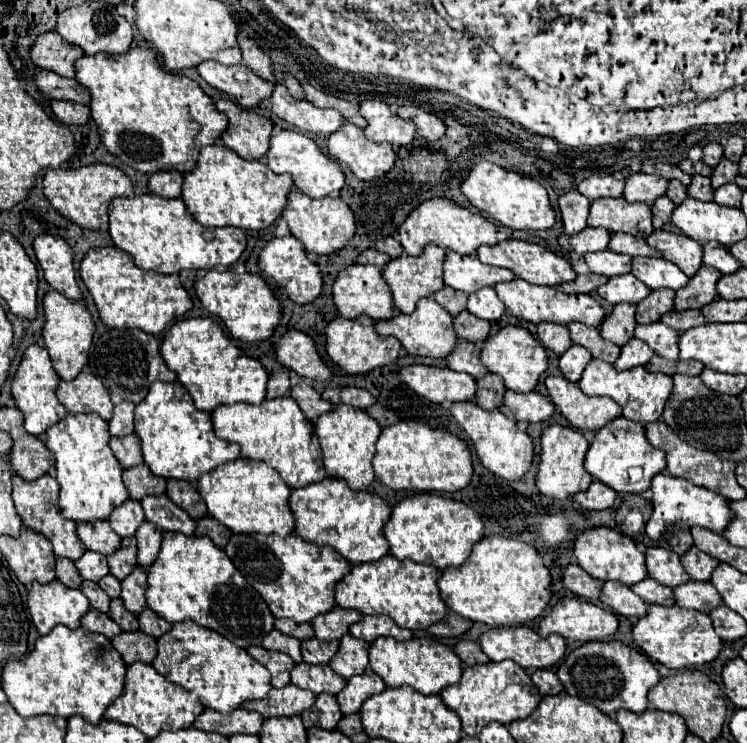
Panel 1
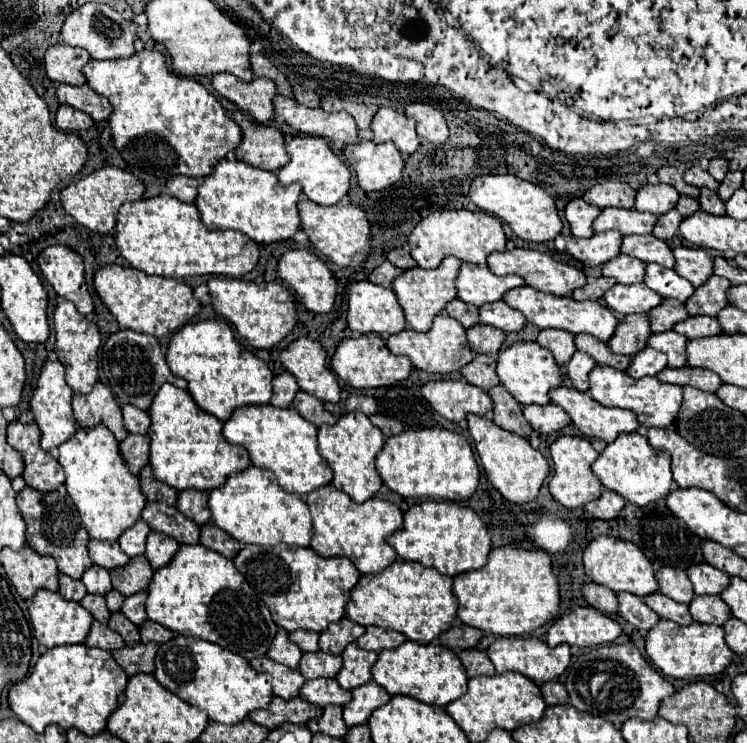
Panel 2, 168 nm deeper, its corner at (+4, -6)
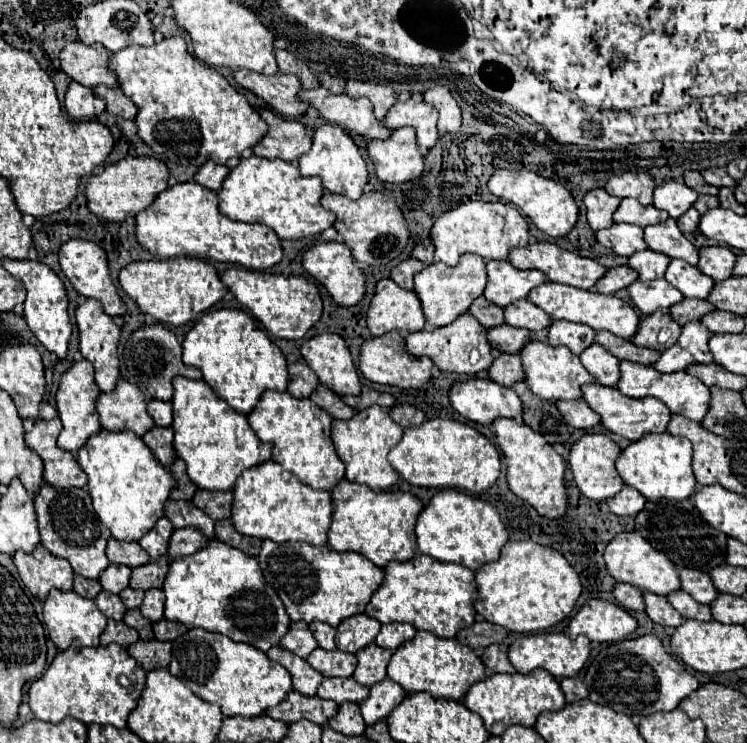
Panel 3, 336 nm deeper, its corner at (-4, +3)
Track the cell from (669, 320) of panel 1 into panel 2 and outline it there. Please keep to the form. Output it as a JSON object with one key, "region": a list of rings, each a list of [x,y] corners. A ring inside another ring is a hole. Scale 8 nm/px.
{"region":[[[689,317],[687,321],[677,323],[675,331],[685,335],[687,339],[713,337],[713,335],[721,335],[723,333],[717,317]]]}

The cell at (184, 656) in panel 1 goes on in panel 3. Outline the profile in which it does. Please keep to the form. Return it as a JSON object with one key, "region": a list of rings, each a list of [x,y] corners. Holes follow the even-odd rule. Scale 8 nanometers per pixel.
{"region":[[[201,628],[187,630],[181,638],[173,640],[169,672],[191,688],[195,696],[217,704],[223,716],[259,716],[267,708],[277,706],[291,690],[291,674],[281,664],[271,662],[265,652]]]}

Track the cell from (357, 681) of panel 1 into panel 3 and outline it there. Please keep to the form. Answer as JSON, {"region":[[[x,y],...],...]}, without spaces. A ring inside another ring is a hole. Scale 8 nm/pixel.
{"region":[[[385,678],[369,688],[367,700],[359,702],[361,716],[365,718],[367,724],[383,720],[393,710],[393,706],[397,706],[403,698],[405,698],[405,690],[397,682]]]}

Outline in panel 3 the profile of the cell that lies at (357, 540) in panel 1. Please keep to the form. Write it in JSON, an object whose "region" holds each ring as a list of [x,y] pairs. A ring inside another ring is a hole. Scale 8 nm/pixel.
{"region":[[[341,480],[331,490],[333,518],[329,528],[329,546],[337,552],[359,552],[375,566],[385,566],[389,560],[405,562],[415,554],[415,520],[423,504],[409,492],[375,492],[361,484]]]}

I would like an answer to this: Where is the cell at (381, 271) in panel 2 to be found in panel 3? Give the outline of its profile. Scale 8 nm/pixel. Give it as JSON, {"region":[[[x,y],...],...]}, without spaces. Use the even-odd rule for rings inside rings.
{"region":[[[407,258],[407,260],[403,260],[403,262],[399,262],[393,270],[391,270],[391,278],[397,282],[397,284],[401,284],[403,288],[413,288],[413,276],[417,274],[417,272],[421,272],[425,268],[425,264],[423,262],[419,262],[419,260],[413,260],[413,258]]]}

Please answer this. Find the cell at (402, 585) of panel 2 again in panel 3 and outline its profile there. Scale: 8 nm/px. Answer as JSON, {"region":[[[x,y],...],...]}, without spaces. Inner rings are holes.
{"region":[[[415,554],[415,558],[407,562],[389,562],[383,572],[385,578],[381,588],[365,606],[365,614],[381,624],[407,622],[413,628],[433,632],[439,638],[453,638],[461,628],[475,622],[475,576],[467,566],[439,562],[431,556]]]}

